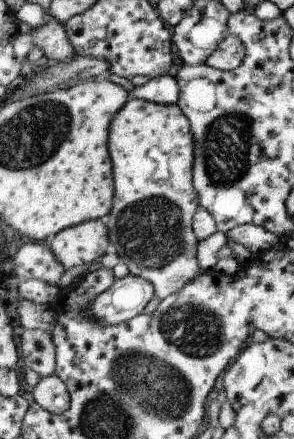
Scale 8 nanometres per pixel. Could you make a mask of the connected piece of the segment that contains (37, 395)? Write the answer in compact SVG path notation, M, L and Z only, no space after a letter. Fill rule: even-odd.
M56 374L43 378L30 396L38 406L56 415L66 413L71 407L69 389Z

